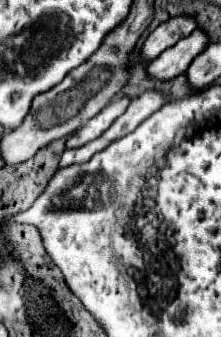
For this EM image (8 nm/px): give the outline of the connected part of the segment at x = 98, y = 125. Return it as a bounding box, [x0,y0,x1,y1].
[65,97,129,149]

